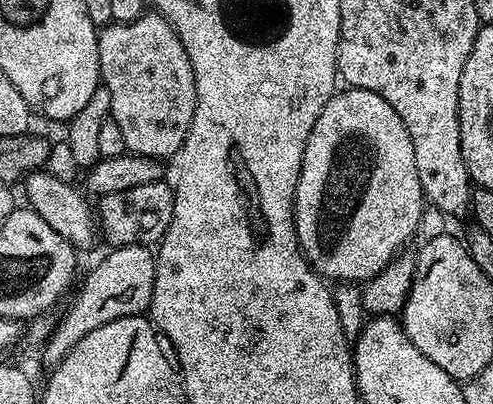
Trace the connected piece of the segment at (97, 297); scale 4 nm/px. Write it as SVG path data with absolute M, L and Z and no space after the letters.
M122 244L111 249L112 253L89 274L76 301L68 313L55 325L47 344L43 345L44 360L48 366L59 364L60 359L72 349L90 330L106 326L118 318L139 316L149 311L152 303L152 287L156 277L156 256L147 244Z

